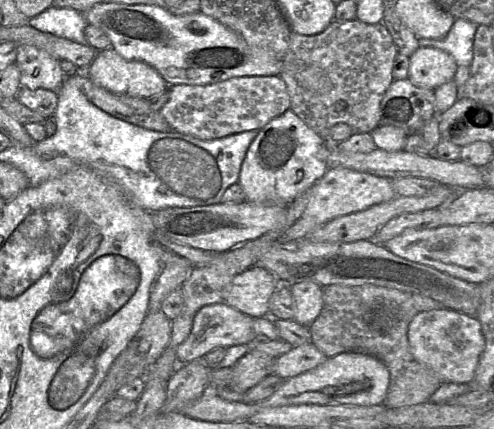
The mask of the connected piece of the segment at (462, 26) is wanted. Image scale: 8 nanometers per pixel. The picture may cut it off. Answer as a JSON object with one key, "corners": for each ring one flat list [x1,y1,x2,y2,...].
{"corners":[[454,19,448,34,440,39,418,38,421,46,439,48,449,53,458,66,468,66,473,60,473,43,478,25,465,19]]}

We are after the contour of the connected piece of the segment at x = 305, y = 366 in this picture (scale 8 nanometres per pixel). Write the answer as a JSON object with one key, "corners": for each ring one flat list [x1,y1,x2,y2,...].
{"corners":[[313,344,292,347,275,358,272,373,288,379,319,366,327,357]]}

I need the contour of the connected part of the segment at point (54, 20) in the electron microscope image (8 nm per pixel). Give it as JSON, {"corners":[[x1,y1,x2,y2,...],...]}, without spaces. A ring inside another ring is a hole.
{"corners":[[51,6,31,19,29,25,42,32,49,32,57,37,88,45,85,35,88,22,83,11]]}

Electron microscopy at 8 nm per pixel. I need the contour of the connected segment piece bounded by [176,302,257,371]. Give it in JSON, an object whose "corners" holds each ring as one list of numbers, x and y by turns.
{"corners":[[226,303,203,307,194,317,191,330,176,350,178,368,194,361,201,361,214,348,229,348,237,345,252,345,257,335,253,328,254,318,244,315]]}

